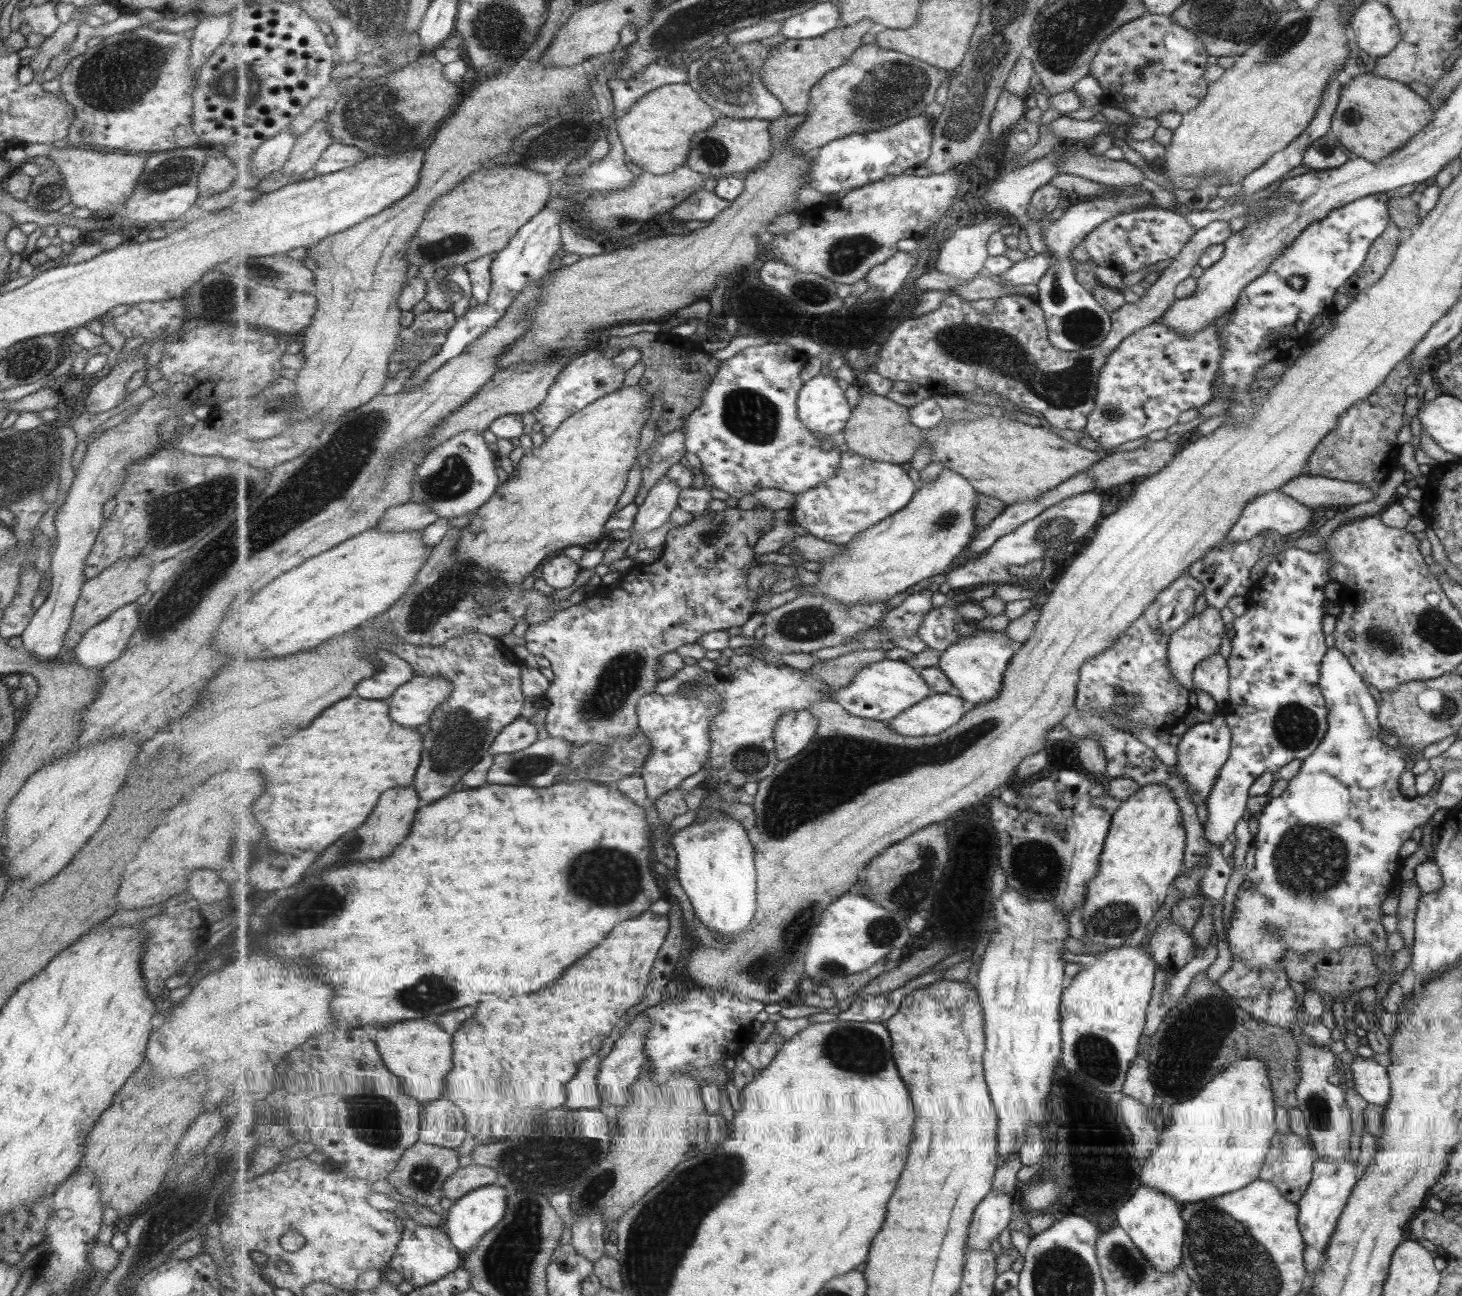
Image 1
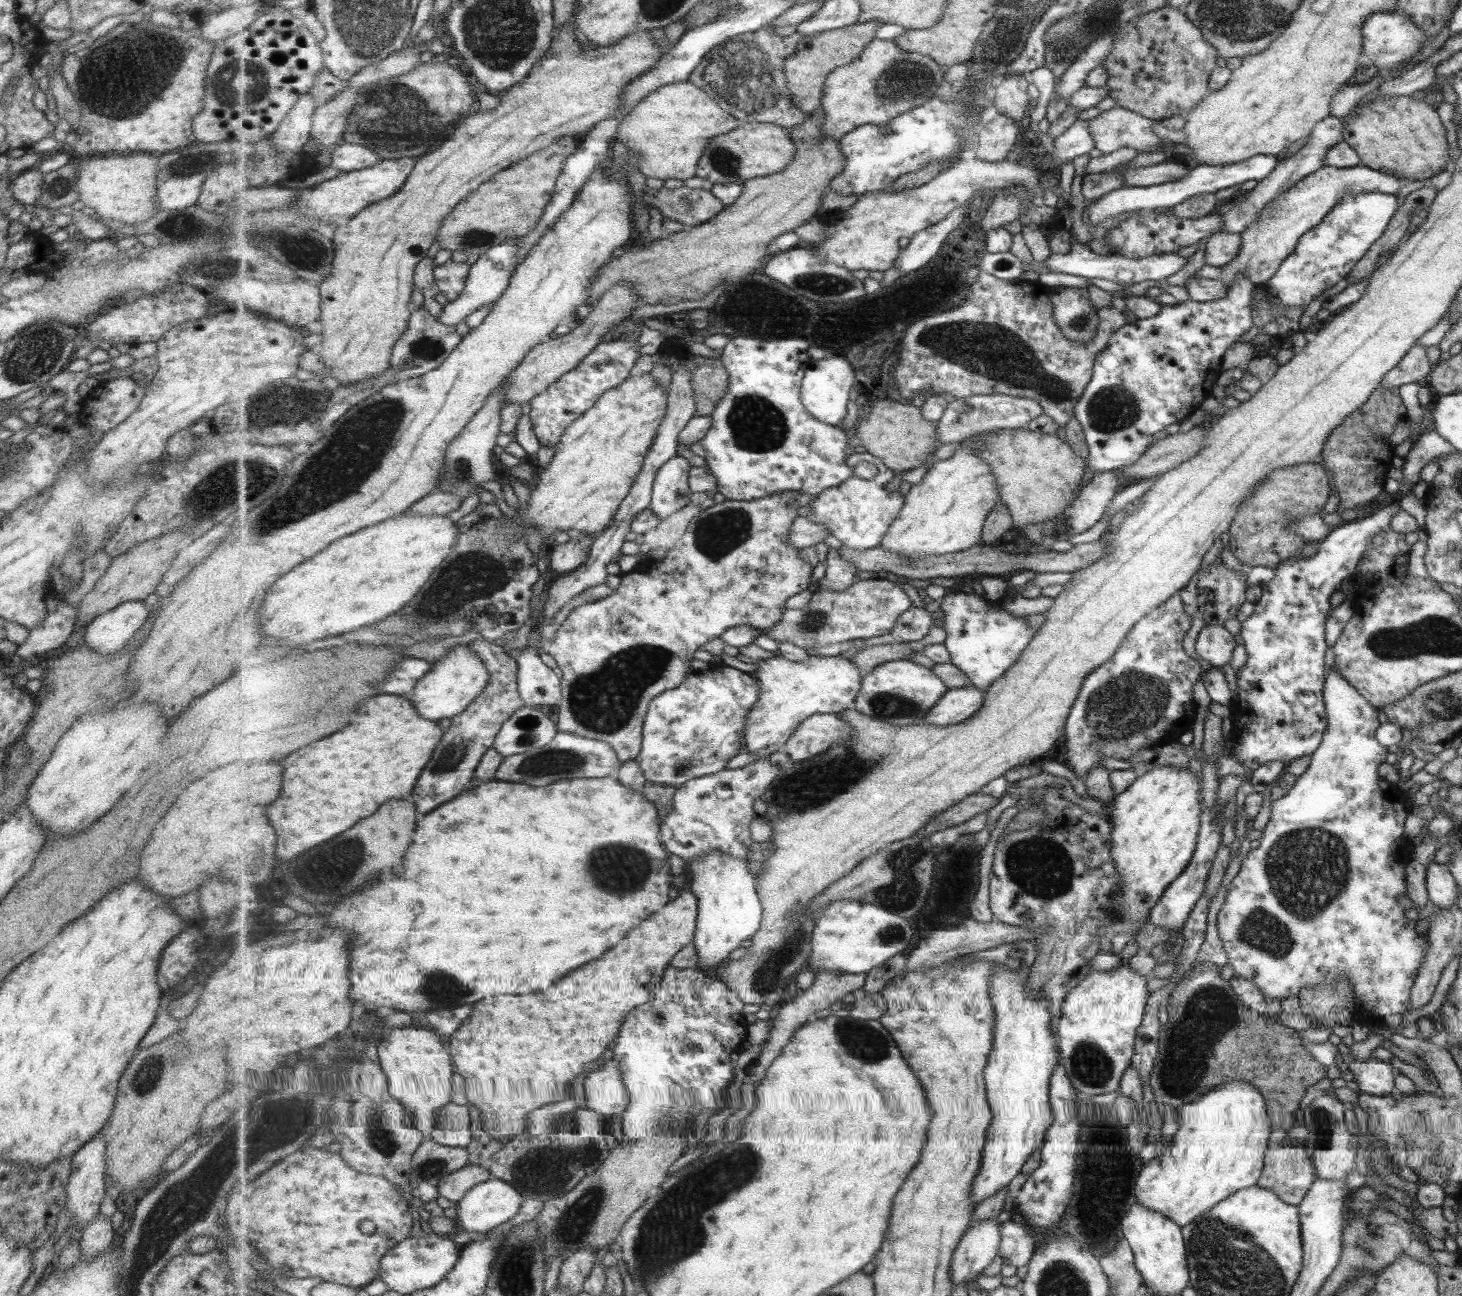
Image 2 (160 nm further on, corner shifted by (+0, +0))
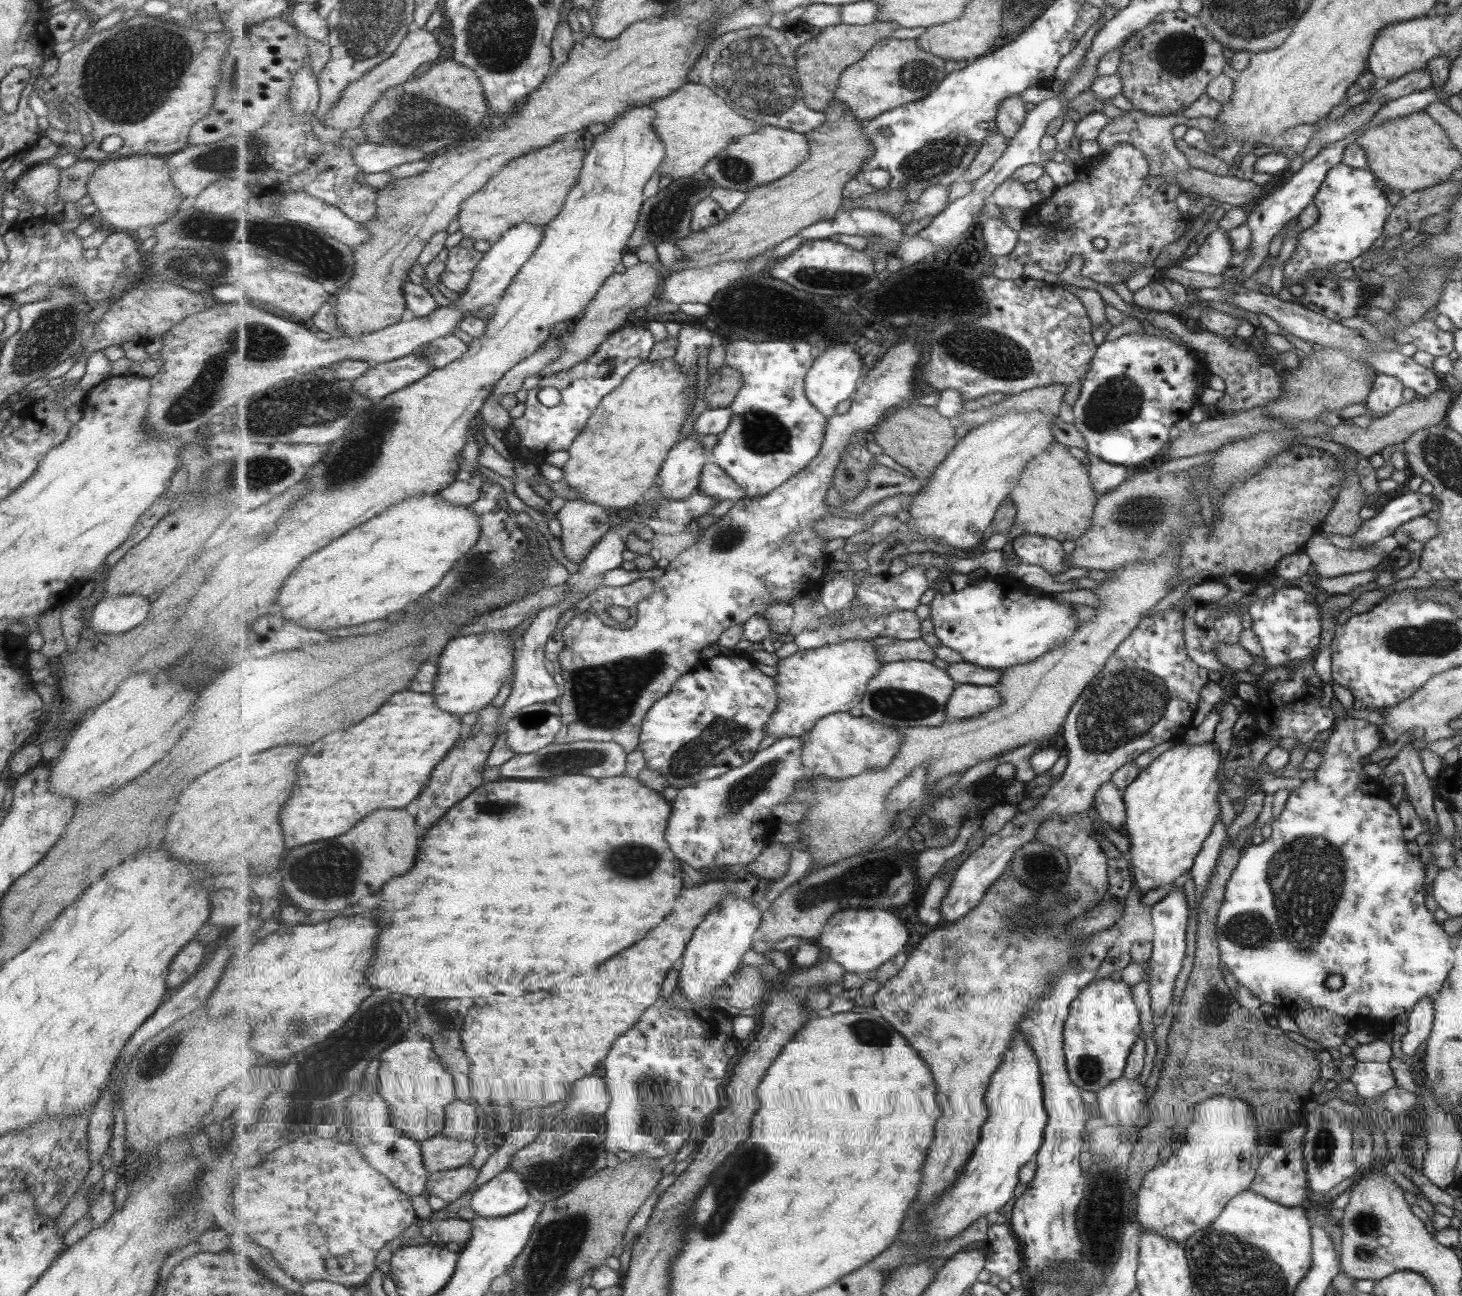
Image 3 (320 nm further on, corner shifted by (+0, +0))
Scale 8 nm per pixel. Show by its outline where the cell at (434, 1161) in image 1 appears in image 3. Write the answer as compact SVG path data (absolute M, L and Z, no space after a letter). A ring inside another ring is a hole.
M443 1134L422 1142L424 1163L430 1174L469 1165L477 1151L474 1141L450 1139Z

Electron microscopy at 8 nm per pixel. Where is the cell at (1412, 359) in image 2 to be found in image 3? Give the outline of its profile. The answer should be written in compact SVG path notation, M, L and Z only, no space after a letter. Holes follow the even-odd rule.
M1378 374L1369 388L1368 395L1361 403L1375 415L1375 418L1389 415L1389 412L1403 404L1401 397L1403 387L1404 385L1396 378Z

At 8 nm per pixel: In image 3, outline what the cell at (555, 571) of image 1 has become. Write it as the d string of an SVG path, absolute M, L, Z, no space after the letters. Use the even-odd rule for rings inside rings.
M567 500L557 512L557 518L562 524L561 544L565 556L576 567L613 527L607 509L586 500Z

